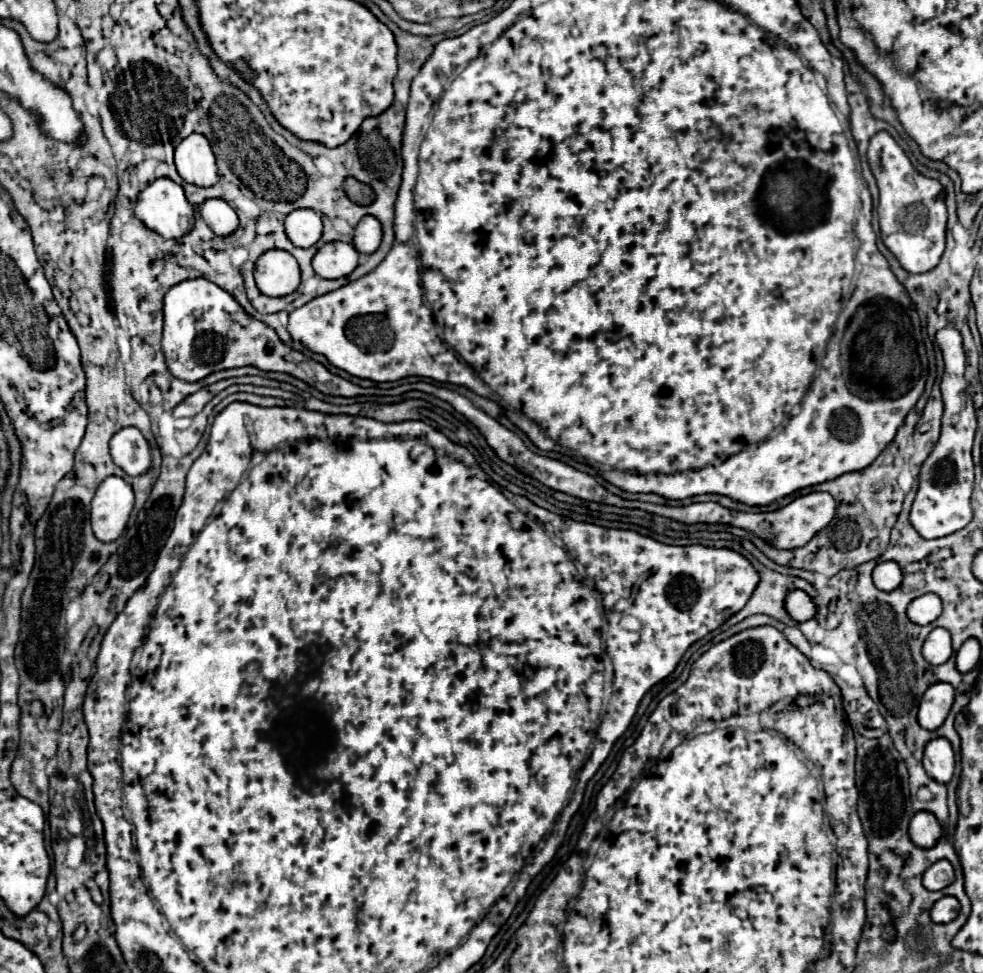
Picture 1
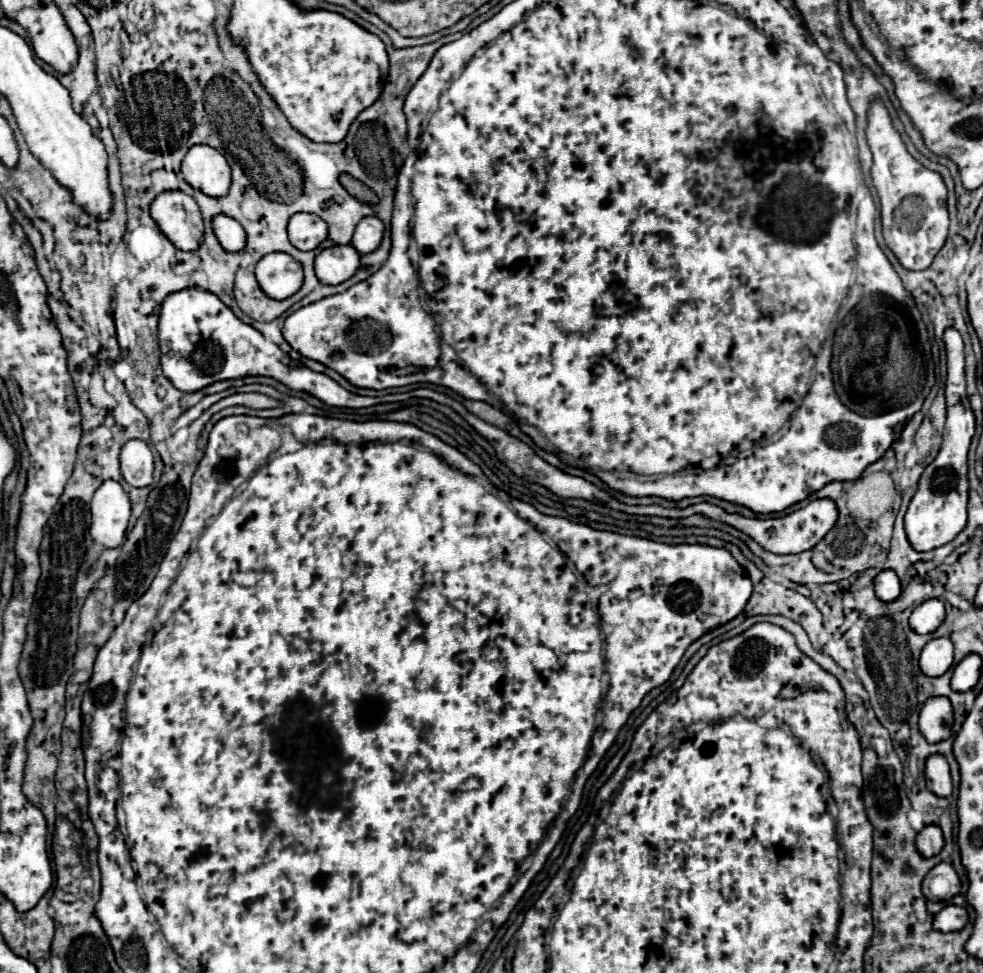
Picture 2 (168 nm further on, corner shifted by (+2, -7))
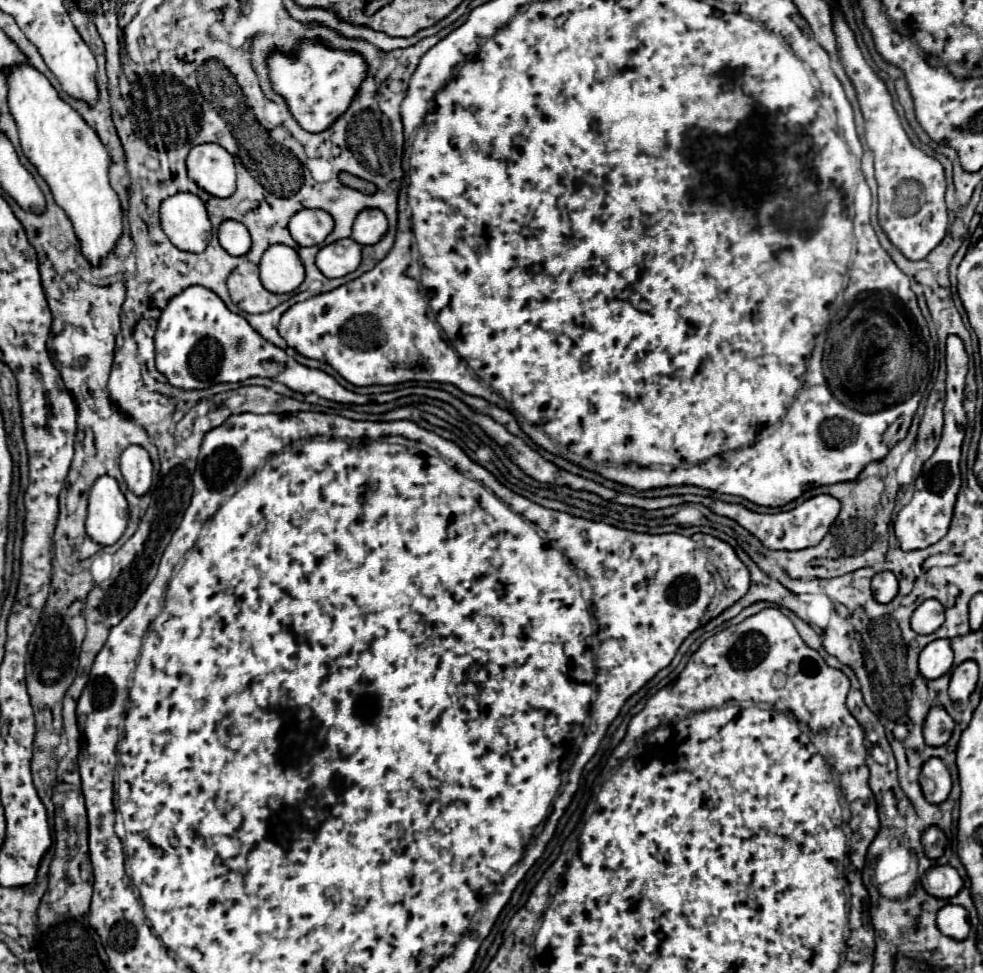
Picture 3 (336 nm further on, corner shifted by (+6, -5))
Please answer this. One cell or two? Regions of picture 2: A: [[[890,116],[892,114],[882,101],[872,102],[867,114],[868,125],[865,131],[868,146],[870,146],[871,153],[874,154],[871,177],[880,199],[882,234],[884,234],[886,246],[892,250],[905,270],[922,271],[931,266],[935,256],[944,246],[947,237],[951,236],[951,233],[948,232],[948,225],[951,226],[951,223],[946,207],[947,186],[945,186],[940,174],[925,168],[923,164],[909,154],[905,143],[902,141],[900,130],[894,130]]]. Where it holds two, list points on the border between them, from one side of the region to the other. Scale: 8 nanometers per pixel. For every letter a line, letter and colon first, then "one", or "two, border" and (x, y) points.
A: one

